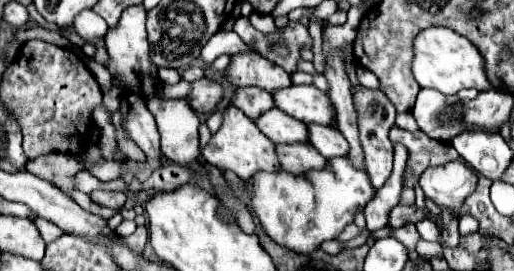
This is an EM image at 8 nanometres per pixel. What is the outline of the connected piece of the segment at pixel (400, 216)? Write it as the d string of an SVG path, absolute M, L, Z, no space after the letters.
M397 205L389 213L389 227L403 227L407 223L417 223L421 219L425 219L425 211L423 209L415 207L415 205L411 205L411 207Z

